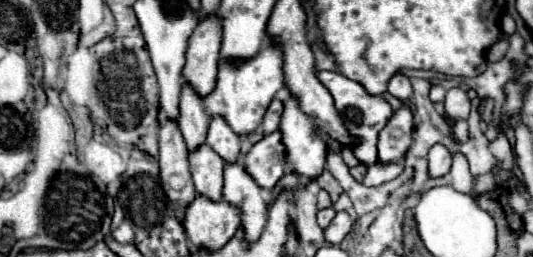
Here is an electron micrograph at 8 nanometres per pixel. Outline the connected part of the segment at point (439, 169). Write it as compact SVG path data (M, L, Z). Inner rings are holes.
M434 144L428 152L428 170L430 170L430 176L436 178L436 176L446 176L450 172L450 166L452 166L452 154L446 146L442 144Z

